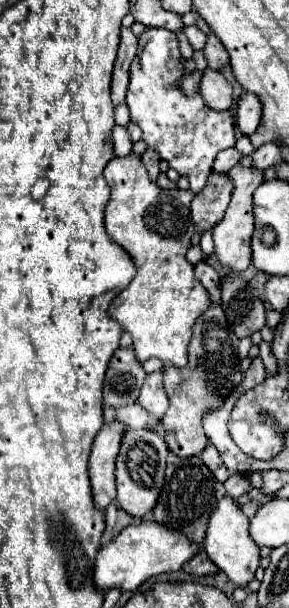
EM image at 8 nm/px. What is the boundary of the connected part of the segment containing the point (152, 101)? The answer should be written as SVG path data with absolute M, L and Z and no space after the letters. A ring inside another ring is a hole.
M146 28L142 36L138 38L138 52L130 68L130 86L126 104L130 108L130 120L142 130L142 140L148 148L152 148L162 160L168 162L170 168L174 168L180 176L190 180L190 192L198 194L208 180L212 162L220 150L226 150L234 146L234 112L216 112L208 108L200 94L188 98L180 92L180 78L184 74L182 68L182 56L178 50L178 38L176 34L164 30L164 28Z

